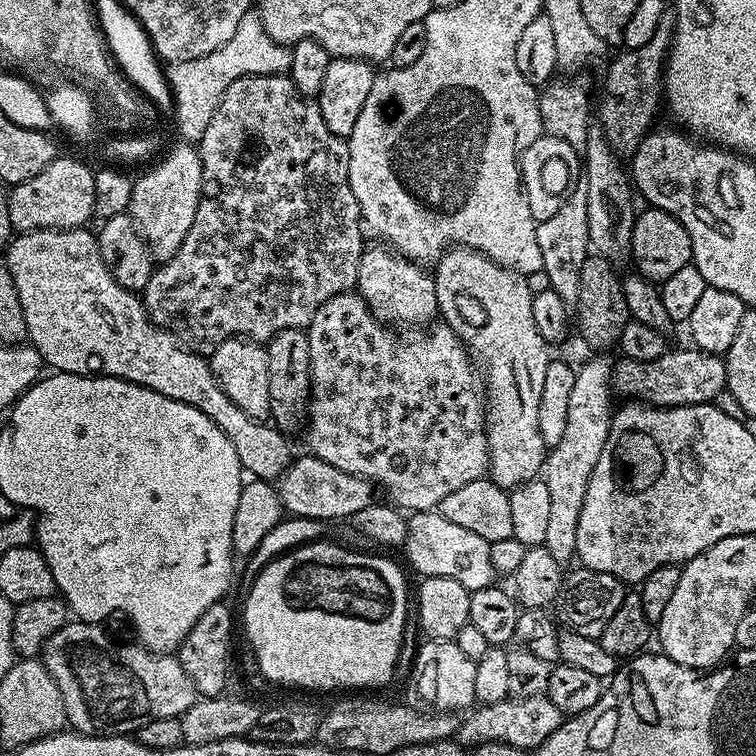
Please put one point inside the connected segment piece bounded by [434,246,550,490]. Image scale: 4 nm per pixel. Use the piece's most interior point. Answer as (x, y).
(489, 307)

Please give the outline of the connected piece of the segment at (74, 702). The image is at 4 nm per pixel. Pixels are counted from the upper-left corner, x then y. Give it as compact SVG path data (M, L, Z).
M69 622L50 634L44 643L42 659L50 678L62 690L62 702L66 706L67 727L87 736L123 736L158 718L179 718L198 699L194 682L182 670L175 655L152 652L139 643L115 644L108 637L105 625L100 622Z

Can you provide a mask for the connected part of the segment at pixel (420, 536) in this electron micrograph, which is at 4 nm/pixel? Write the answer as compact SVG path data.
M438 510L411 513L407 521L408 533L402 552L408 555L409 562L420 571L421 577L454 578L454 582L462 582L462 586L466 586L470 593L493 587L497 574L494 562L490 562L490 544L486 538L442 518Z

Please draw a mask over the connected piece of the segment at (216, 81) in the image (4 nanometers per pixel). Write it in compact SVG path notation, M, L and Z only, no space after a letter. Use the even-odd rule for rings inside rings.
M249 10L238 22L238 30L226 46L214 50L210 54L202 54L202 58L190 58L190 62L174 62L168 64L166 75L168 88L172 92L171 115L176 115L176 128L180 131L179 139L184 142L198 142L202 134L206 134L206 126L210 126L210 118L214 118L214 110L218 110L218 102L222 102L222 94L226 94L230 82L238 82L238 78L246 78L254 74L282 76L290 70L292 50L289 45L280 44L270 34L266 34L266 26L262 26L259 11Z

